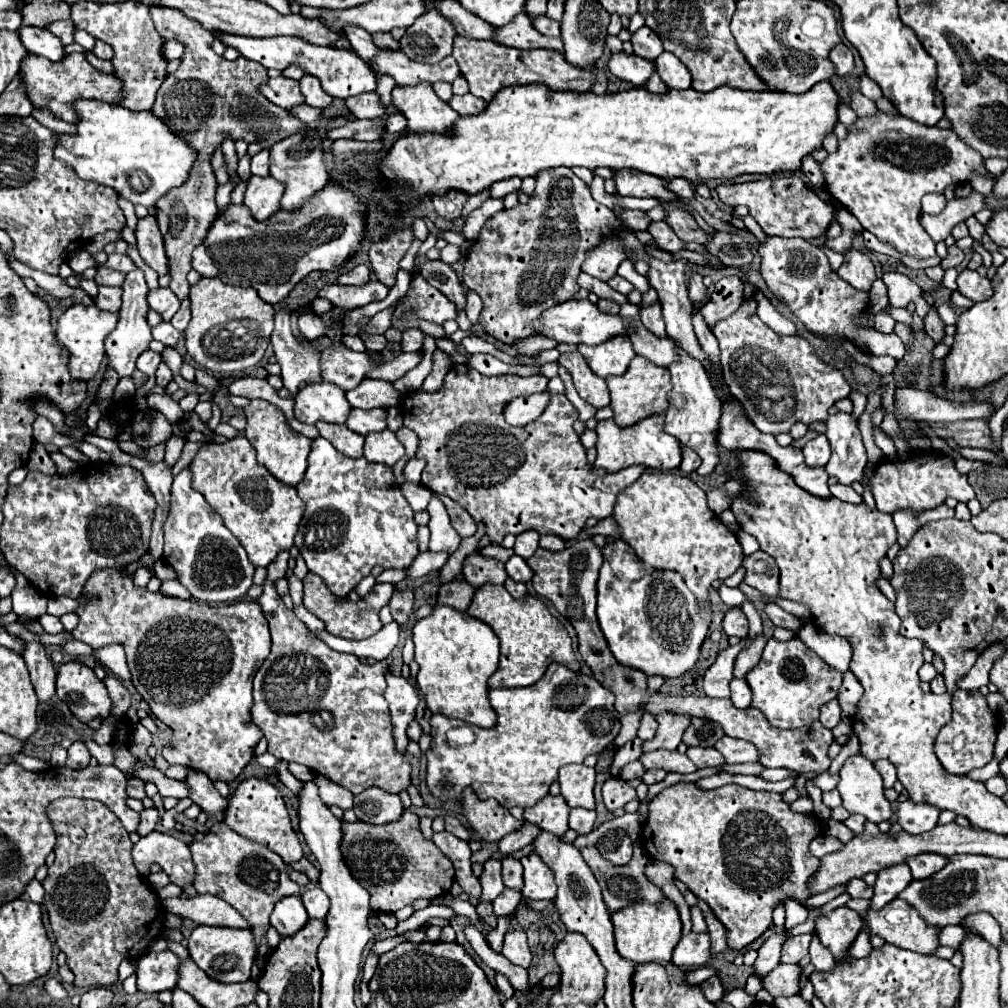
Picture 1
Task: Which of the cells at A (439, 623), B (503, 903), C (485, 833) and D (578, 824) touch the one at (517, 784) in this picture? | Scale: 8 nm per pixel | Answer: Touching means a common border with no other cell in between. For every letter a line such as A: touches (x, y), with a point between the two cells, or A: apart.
A: touches (495, 713)
B: apart
C: touches (481, 798)
D: apart

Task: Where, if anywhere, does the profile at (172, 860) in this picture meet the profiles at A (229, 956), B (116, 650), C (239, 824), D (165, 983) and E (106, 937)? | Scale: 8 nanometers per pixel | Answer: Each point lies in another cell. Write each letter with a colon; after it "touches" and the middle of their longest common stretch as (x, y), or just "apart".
A: apart
B: apart
C: apart
D: apart
E: touches (135, 864)

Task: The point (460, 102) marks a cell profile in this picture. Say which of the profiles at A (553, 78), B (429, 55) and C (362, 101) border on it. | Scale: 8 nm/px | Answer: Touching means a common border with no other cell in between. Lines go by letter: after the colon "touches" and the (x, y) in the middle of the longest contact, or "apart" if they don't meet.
A: touches (479, 97)
B: apart
C: apart

